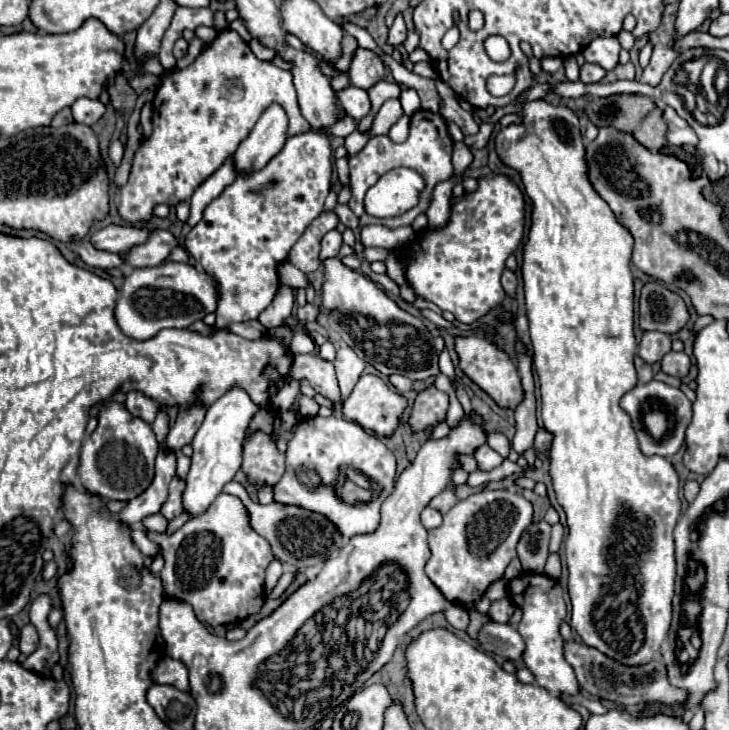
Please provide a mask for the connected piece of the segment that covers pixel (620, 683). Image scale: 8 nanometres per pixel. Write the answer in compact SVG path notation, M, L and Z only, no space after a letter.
M563 641L563 655L565 661L575 669L577 681L581 689L585 689L589 695L605 701L613 701L619 705L637 705L637 703L667 703L667 705L681 705L689 699L689 693L685 689L679 689L669 683L667 667L661 661L649 661L645 665L623 665L595 647L587 647L581 641Z

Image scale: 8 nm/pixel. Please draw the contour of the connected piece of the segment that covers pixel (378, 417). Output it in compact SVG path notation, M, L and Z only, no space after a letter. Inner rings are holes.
M361 375L351 395L343 401L343 415L377 435L391 435L399 425L407 401L393 393L377 375Z

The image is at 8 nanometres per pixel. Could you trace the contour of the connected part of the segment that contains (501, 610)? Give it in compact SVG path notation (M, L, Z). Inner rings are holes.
M503 599L503 601L493 601L489 615L497 621L497 623L509 623L509 617L513 615L513 603L511 599Z

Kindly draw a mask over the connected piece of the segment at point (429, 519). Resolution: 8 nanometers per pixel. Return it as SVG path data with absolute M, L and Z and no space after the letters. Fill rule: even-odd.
M425 507L423 513L421 513L421 523L423 523L425 529L439 527L439 525L441 525L441 513L435 511L433 507Z

